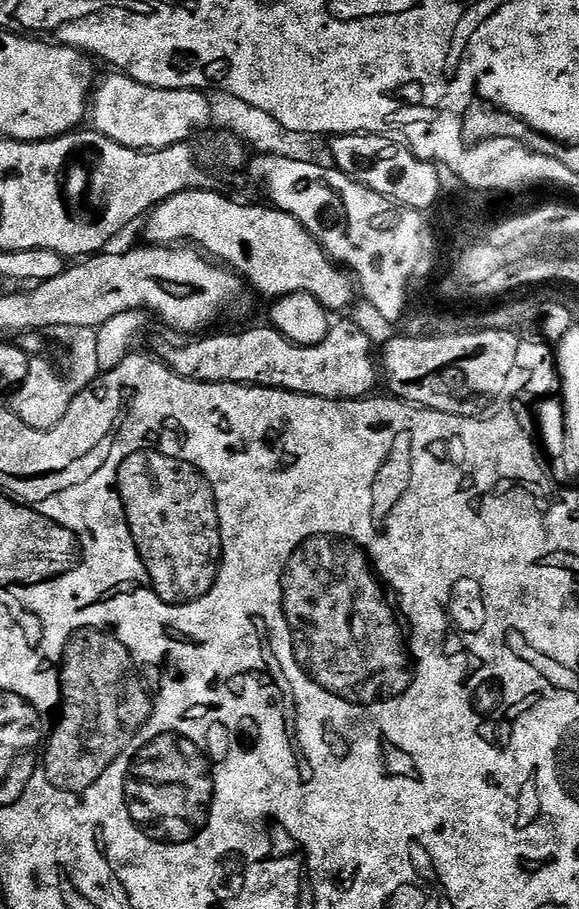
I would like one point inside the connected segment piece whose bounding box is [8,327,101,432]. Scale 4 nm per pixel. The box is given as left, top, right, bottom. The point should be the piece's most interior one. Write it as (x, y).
(41, 401)

